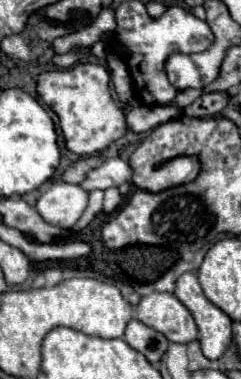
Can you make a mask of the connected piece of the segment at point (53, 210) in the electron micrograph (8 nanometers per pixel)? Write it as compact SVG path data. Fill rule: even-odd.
M56 182L36 202L36 210L48 224L72 228L88 206L88 194L78 184Z

